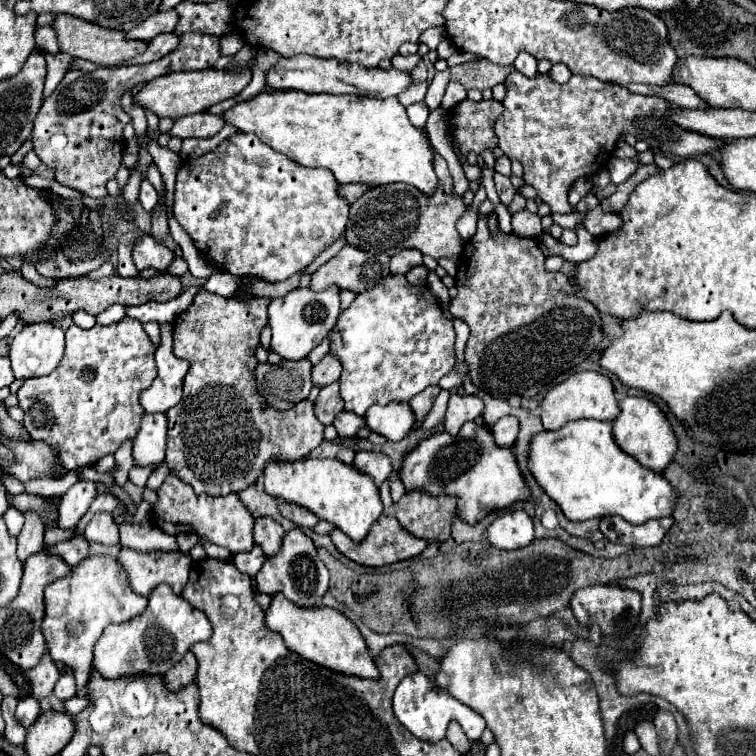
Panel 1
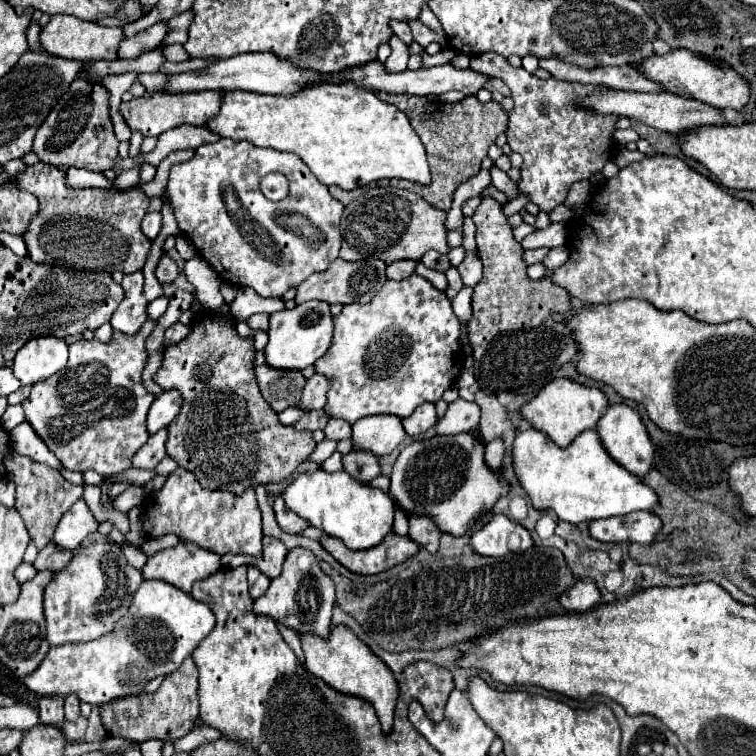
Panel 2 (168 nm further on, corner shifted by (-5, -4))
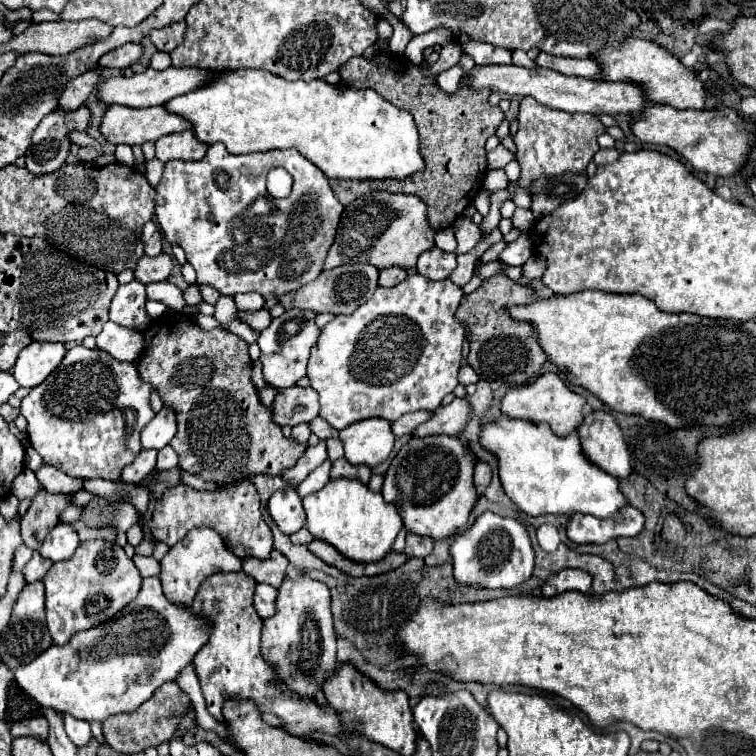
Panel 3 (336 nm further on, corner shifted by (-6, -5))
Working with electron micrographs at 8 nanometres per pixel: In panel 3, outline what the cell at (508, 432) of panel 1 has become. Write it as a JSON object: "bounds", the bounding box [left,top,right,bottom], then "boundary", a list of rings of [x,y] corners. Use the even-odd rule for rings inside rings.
{"bounds":[474,462,492,490],"boundary":[[[476,462],[476,466],[474,466],[474,486],[478,490],[484,490],[490,484],[490,478],[492,478],[490,466],[484,464],[484,462]]]}

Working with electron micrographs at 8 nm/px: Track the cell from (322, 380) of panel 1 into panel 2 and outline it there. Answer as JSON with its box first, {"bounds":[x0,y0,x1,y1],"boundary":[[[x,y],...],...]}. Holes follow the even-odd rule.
{"bounds":[301,375,329,411],"boundary":[[[313,375],[307,385],[303,387],[303,395],[301,395],[301,407],[307,407],[309,411],[313,409],[323,409],[325,407],[325,399],[327,399],[327,391],[329,391],[329,379],[325,379],[323,375]]]}

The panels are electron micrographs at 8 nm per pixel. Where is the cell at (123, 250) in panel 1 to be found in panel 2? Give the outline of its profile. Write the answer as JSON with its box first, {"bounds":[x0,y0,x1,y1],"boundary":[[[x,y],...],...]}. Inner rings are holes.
{"bounds":[111,271,147,333],"boundary":[[[135,271],[131,275],[123,275],[121,281],[125,289],[125,301],[117,307],[117,311],[111,317],[113,329],[119,329],[123,333],[137,333],[141,325],[147,321],[147,301],[143,297],[143,273]]]}

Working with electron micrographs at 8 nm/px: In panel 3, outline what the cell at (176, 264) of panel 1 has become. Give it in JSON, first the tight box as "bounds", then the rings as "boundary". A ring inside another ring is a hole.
{"bounds":[134,254,172,284],"boundary":[[[158,254],[154,258],[142,256],[134,268],[134,278],[138,278],[138,282],[142,284],[150,284],[168,280],[170,272],[172,272],[172,258],[168,254]]]}

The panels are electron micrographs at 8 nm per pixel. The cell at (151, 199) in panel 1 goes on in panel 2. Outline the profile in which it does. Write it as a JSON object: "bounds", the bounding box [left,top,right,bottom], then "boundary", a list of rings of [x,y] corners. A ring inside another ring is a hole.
{"bounds":[141,211,161,239],"boundary":[[[153,211],[153,213],[147,213],[143,217],[143,223],[141,223],[141,229],[143,233],[149,237],[149,239],[155,239],[161,231],[161,213],[159,211]]]}

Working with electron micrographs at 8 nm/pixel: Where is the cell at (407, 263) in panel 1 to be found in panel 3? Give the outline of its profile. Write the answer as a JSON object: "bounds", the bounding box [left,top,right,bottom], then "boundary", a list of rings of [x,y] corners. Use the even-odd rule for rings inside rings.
{"bounds":[378,268,406,286],"boundary":[[[386,268],[386,270],[380,270],[378,274],[378,286],[396,286],[398,282],[402,282],[406,278],[406,270],[404,268]]]}

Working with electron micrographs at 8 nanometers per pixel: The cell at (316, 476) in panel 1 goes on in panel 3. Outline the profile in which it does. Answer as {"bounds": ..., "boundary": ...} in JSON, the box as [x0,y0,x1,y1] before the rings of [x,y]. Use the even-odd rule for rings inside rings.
{"bounds":[302,480,404,564],"boundary":[[[330,480],[320,492],[306,496],[302,502],[312,536],[332,544],[348,560],[360,564],[382,560],[392,550],[398,532],[404,528],[396,506],[384,502],[380,492],[372,492],[358,480]]]}

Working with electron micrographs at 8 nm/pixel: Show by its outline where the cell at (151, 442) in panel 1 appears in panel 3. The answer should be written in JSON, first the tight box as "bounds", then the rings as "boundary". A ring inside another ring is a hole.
{"bounds":[122,450,156,482],"boundary":[[[142,450],[122,472],[124,482],[142,482],[156,468],[156,450]]]}

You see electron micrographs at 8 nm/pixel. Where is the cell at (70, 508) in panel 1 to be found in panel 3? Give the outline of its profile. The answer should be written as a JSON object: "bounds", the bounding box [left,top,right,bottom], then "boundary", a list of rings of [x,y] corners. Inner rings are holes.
{"bounds":[38,522,80,562],"boundary":[[[58,522],[58,526],[46,536],[46,540],[38,548],[38,552],[40,552],[40,556],[44,556],[48,560],[58,562],[58,560],[68,560],[74,554],[74,550],[78,548],[78,544],[80,544],[80,540],[78,540],[76,530],[66,522]]]}

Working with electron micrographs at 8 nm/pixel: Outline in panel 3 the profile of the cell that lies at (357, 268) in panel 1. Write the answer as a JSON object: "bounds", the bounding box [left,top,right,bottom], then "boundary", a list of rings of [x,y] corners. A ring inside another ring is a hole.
{"bounds":[278,264,378,316],"boundary":[[[346,264],[346,266],[338,266],[334,270],[324,270],[314,282],[302,286],[300,290],[296,290],[292,294],[280,296],[278,302],[286,310],[302,308],[302,310],[312,310],[316,314],[330,312],[334,316],[352,314],[354,310],[360,308],[360,304],[370,300],[370,296],[374,294],[376,288],[378,288],[378,270],[372,264]]]}

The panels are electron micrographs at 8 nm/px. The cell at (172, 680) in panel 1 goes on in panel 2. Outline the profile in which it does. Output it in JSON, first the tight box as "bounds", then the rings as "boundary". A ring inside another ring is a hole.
{"bounds":[101,657,199,743],"boundary":[[[189,657],[185,663],[163,679],[161,687],[153,695],[137,695],[137,697],[125,697],[119,701],[113,701],[109,705],[101,707],[101,721],[107,733],[119,735],[137,743],[143,743],[147,739],[177,739],[189,733],[193,727],[193,721],[199,717],[199,699],[197,699],[197,665]]]}

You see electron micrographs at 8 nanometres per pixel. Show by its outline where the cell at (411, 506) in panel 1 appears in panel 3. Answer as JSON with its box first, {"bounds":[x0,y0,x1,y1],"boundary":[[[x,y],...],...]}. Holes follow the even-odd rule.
{"bounds":[404,534,434,558],"boundary":[[[408,534],[404,554],[410,556],[410,558],[426,558],[432,552],[432,544],[434,544],[432,538],[422,538],[422,536],[416,536],[416,534]]]}

